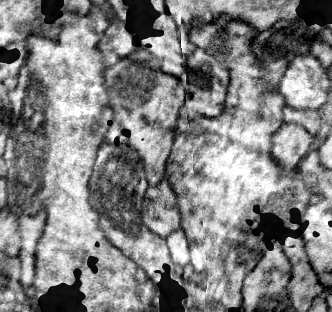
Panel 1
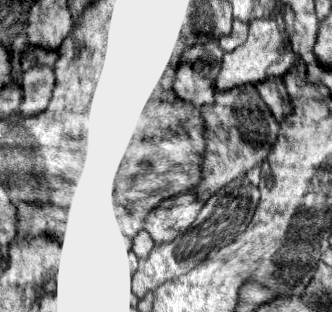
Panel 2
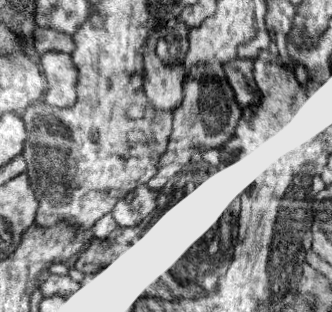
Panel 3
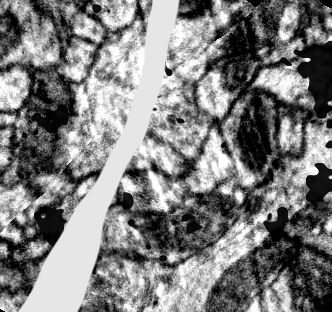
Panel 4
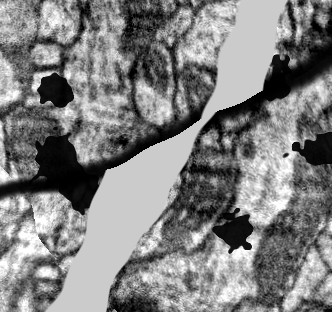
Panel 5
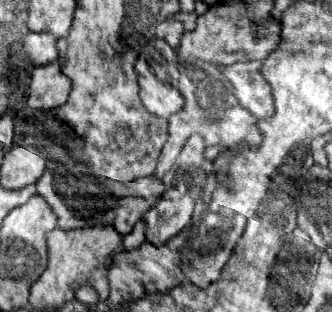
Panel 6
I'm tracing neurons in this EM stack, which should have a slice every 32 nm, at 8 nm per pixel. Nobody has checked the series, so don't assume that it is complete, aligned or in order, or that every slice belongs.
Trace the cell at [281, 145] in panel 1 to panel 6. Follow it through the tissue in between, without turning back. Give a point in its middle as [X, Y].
[50, 89]

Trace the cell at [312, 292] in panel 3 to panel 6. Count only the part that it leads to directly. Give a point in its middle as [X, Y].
[328, 280]

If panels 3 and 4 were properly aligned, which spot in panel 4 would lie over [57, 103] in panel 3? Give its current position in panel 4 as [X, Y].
[67, 75]

